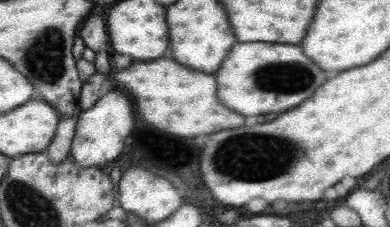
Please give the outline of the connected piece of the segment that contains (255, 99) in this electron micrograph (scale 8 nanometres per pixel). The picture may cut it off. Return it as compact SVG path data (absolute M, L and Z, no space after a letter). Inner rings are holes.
M239 40L232 45L231 52L226 60L214 73L216 82L220 86L216 91L219 101L230 110L240 113L242 116L258 116L268 112L286 112L304 102L312 96L316 88L324 82L324 72L307 55L299 45L268 44L266 42L241 43Z

